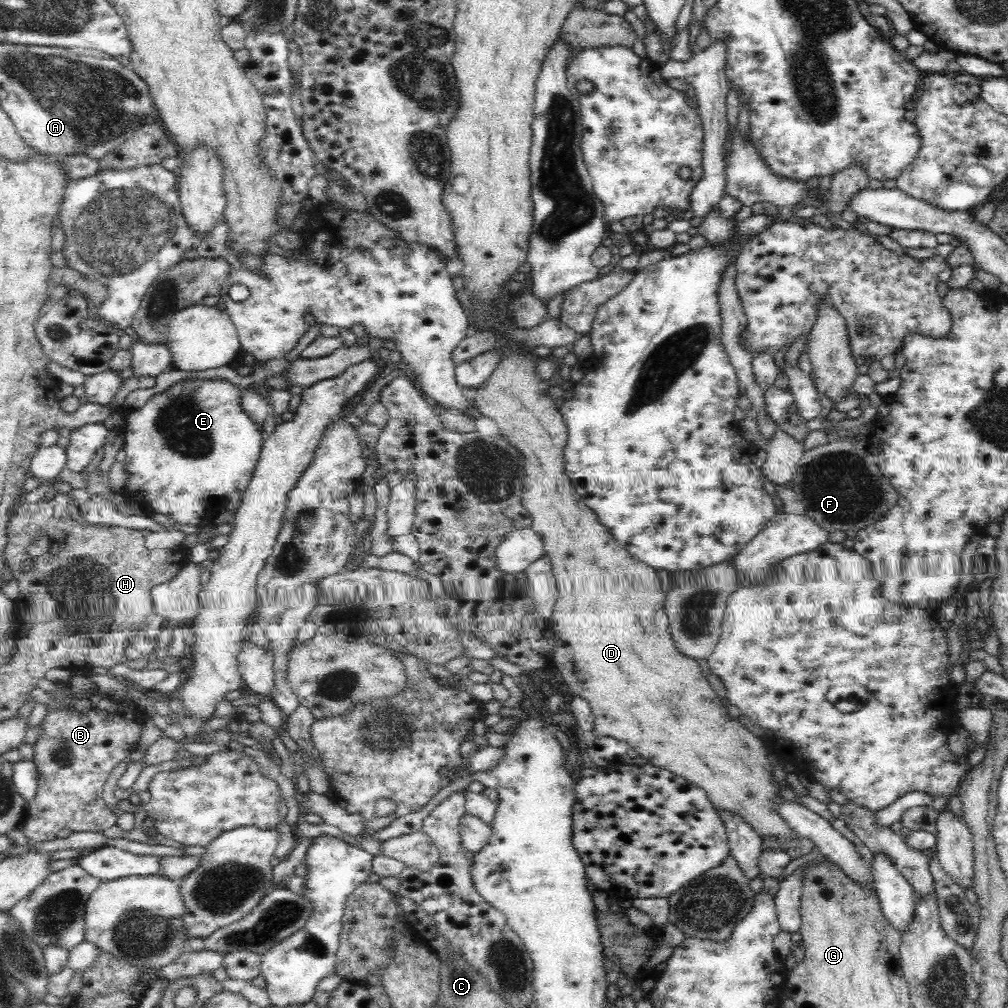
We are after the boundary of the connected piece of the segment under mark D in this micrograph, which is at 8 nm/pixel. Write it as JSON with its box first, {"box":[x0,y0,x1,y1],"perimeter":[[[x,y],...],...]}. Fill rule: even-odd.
{"box":[474,348,801,848],"perimeter":[[[510,348],[504,356],[504,362],[499,361],[498,368],[494,368],[494,376],[490,376],[488,382],[484,382],[482,390],[476,394],[474,398],[474,404],[476,404],[476,415],[484,414],[484,417],[489,417],[496,422],[497,426],[500,426],[500,434],[504,436],[512,436],[510,443],[516,447],[516,450],[524,452],[524,461],[526,461],[526,476],[522,478],[522,506],[526,507],[528,513],[531,516],[532,528],[542,537],[542,543],[544,543],[544,550],[551,560],[552,570],[557,582],[557,600],[554,608],[553,616],[549,620],[550,627],[554,631],[556,638],[557,648],[553,657],[553,667],[564,676],[566,686],[572,691],[574,696],[583,698],[591,708],[595,718],[595,726],[593,734],[601,736],[611,736],[616,740],[622,740],[626,742],[629,748],[634,749],[638,752],[638,756],[646,762],[648,765],[654,765],[658,768],[664,768],[668,772],[674,773],[676,776],[685,777],[692,784],[696,784],[698,788],[701,788],[708,797],[708,800],[712,803],[712,806],[718,810],[724,810],[729,812],[732,816],[737,816],[740,820],[743,820],[760,838],[761,840],[768,840],[768,838],[774,838],[779,844],[785,845],[786,848],[792,848],[792,845],[798,840],[801,840],[801,836],[796,831],[791,830],[790,825],[786,824],[786,819],[782,819],[782,815],[778,814],[778,811],[774,810],[774,804],[776,800],[781,798],[780,787],[774,778],[774,769],[769,758],[769,753],[766,751],[766,746],[760,737],[756,737],[750,730],[746,729],[738,719],[732,718],[728,715],[728,711],[722,699],[716,695],[716,692],[712,689],[711,684],[707,680],[706,676],[703,676],[702,670],[698,665],[698,661],[690,659],[688,656],[682,655],[679,649],[676,647],[673,636],[670,636],[669,619],[665,612],[664,602],[666,602],[666,592],[660,590],[660,579],[656,574],[654,567],[648,566],[646,563],[636,560],[625,548],[613,539],[610,531],[602,526],[597,519],[597,516],[579,500],[578,493],[574,490],[570,479],[566,476],[565,466],[563,463],[563,446],[566,442],[567,430],[565,424],[560,418],[558,412],[554,412],[552,408],[552,402],[548,396],[545,396],[545,390],[548,389],[548,384],[538,384],[538,378],[534,376],[536,372],[536,364],[532,362],[530,356],[522,354],[520,350],[514,350]]]}

